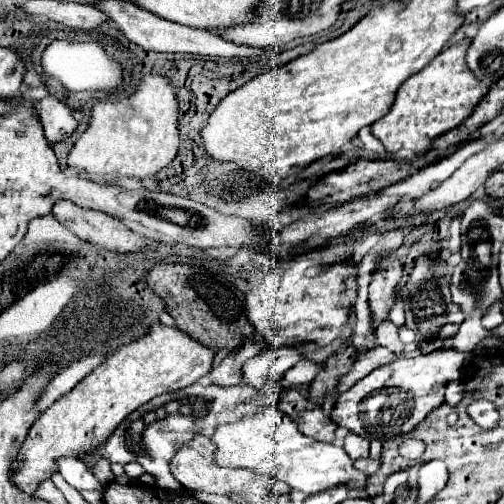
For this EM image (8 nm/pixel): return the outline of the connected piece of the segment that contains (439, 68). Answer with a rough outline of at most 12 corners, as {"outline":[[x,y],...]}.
{"outline":[[468,39],[398,89],[372,125],[388,153],[426,153],[486,89]]}

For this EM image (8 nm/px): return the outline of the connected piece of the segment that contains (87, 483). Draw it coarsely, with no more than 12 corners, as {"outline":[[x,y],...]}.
{"outline":[[80,459],[58,461],[60,475],[78,491],[104,485]]}

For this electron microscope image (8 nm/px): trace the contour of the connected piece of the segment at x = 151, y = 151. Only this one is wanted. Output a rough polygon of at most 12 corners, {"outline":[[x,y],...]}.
{"outline":[[172,83],[96,103],[68,167],[114,183],[178,153]]}

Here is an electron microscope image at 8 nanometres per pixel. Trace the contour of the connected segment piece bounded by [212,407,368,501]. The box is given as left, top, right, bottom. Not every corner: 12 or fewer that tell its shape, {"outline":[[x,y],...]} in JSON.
{"outline":[[280,409],[220,425],[218,465],[270,477],[300,501],[368,475]]}

